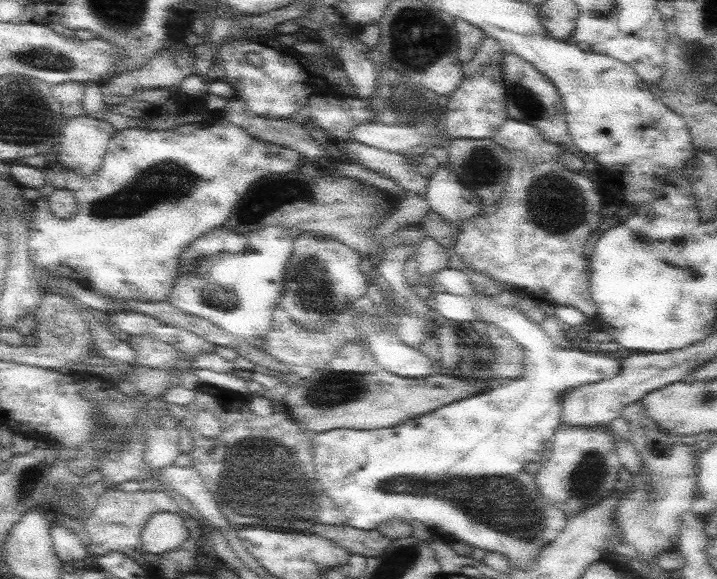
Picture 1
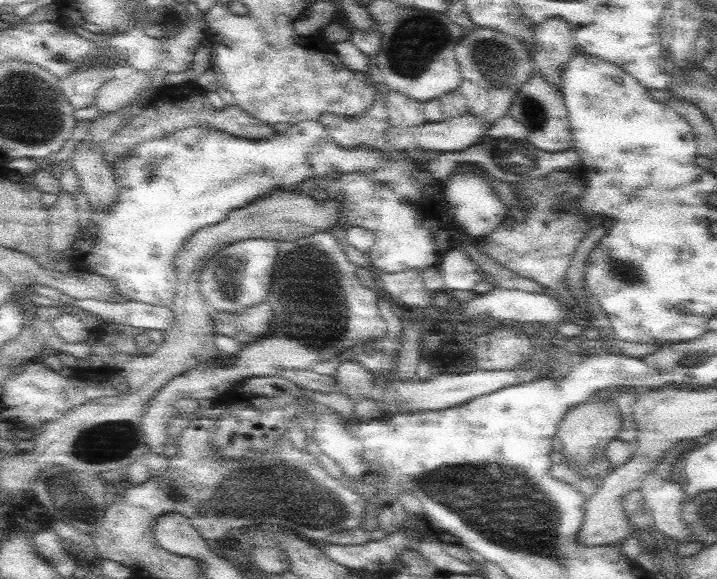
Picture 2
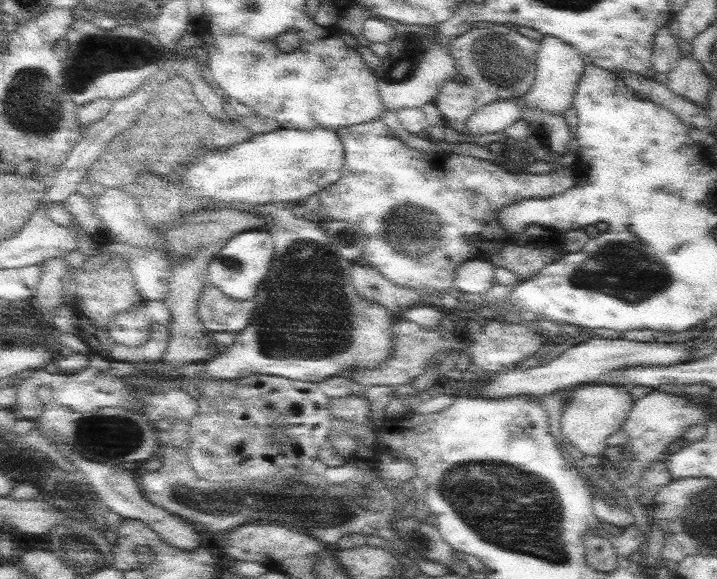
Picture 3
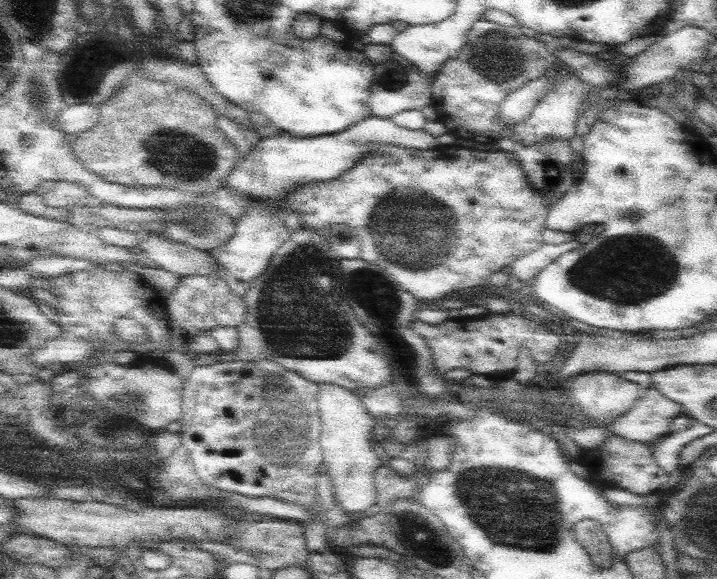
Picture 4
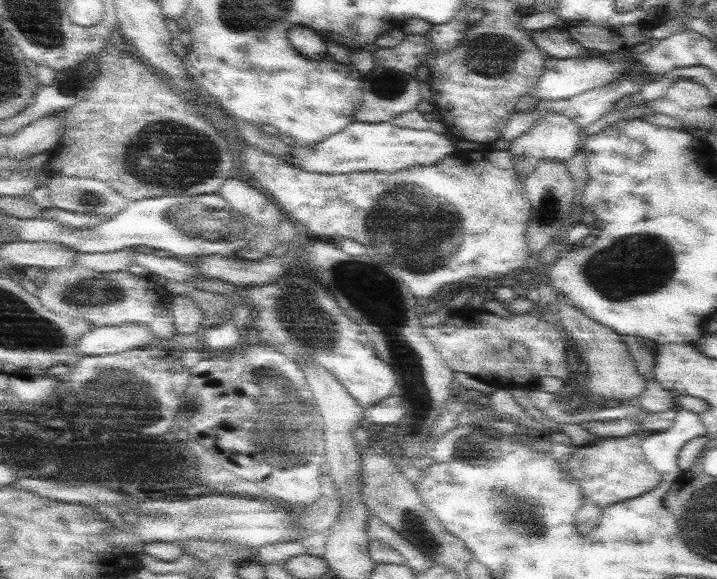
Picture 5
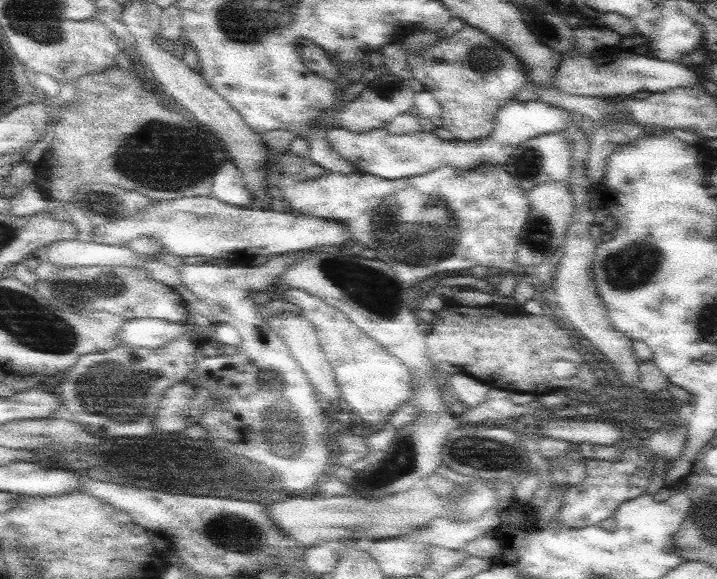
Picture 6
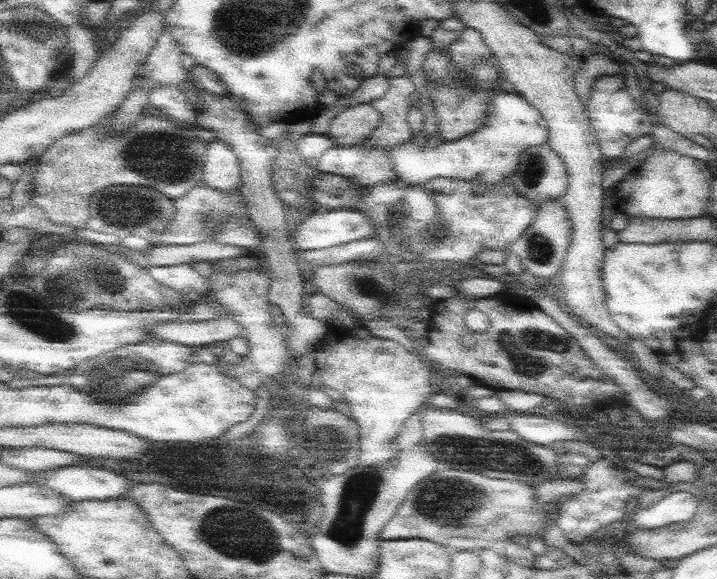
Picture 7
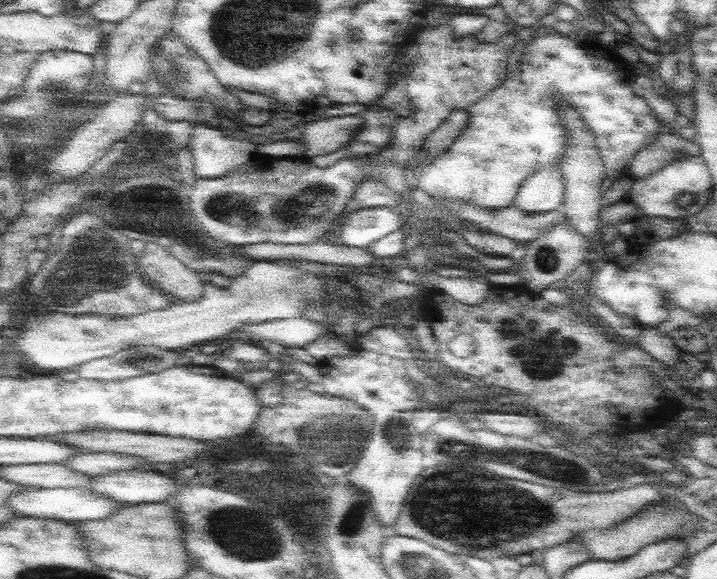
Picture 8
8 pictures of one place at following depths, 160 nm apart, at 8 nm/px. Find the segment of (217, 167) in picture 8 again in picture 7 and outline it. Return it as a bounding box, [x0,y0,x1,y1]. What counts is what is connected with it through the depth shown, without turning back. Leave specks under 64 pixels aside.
[204,140,241,194]

